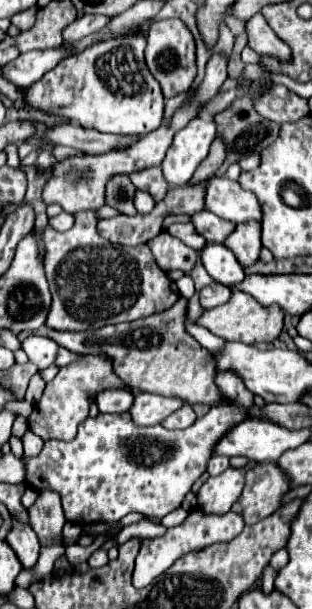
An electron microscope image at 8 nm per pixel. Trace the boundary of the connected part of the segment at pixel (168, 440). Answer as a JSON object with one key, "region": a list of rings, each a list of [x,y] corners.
{"region":[[[218,374],[218,376],[216,376],[216,386],[218,386],[220,396],[222,396],[220,406],[212,406],[206,416],[202,416],[202,418],[196,420],[190,428],[184,428],[184,430],[166,430],[166,428],[160,426],[160,424],[156,424],[156,426],[138,426],[138,424],[132,422],[132,418],[130,418],[128,412],[122,412],[122,414],[98,414],[98,416],[94,416],[94,418],[88,416],[88,418],[78,426],[78,434],[76,434],[76,438],[74,438],[72,442],[46,442],[46,444],[44,444],[44,450],[42,450],[36,458],[22,458],[24,464],[26,464],[26,482],[28,482],[28,486],[32,486],[32,488],[36,488],[36,490],[54,490],[54,492],[58,492],[58,494],[62,496],[62,508],[64,508],[66,520],[68,520],[68,522],[74,522],[74,524],[78,524],[78,526],[96,524],[98,520],[104,520],[104,524],[116,524],[122,516],[126,516],[126,514],[130,514],[130,512],[140,512],[140,514],[144,514],[144,516],[164,518],[168,512],[180,508],[180,504],[182,504],[184,496],[190,492],[192,484],[206,472],[206,466],[208,466],[210,456],[214,454],[216,442],[220,442],[220,438],[222,438],[224,434],[228,434],[228,430],[232,430],[236,424],[240,424],[240,422],[244,422],[246,418],[250,418],[250,412],[248,412],[248,410],[254,406],[254,394],[252,394],[234,374]]]}

